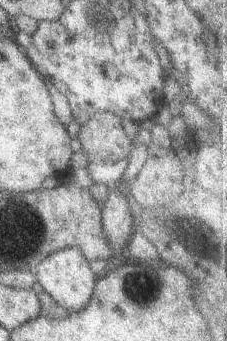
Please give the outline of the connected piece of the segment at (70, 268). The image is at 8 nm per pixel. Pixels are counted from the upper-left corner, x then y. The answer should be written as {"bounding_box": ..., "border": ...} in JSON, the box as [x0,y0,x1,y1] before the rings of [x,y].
{"bounding_box":[33,247,97,313],"border":[[[67,247],[49,254],[45,260],[34,266],[33,271],[34,279],[41,285],[43,291],[68,313],[77,312],[87,304],[97,280],[97,276],[89,269],[89,261],[75,247]]]}

